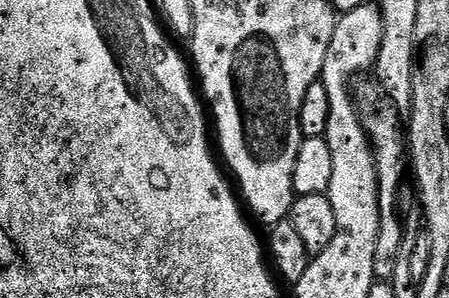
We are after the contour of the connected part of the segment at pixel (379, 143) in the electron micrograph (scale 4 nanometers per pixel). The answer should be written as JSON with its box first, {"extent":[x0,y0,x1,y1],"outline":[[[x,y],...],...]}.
{"extent":[354,76,406,280],"outline":[[[364,76],[355,83],[354,101],[362,128],[368,133],[368,139],[372,142],[372,151],[376,154],[376,171],[380,189],[380,223],[378,241],[374,247],[374,272],[377,279],[391,280],[394,276],[394,267],[398,265],[398,252],[402,248],[404,239],[402,210],[400,214],[400,189],[404,186],[404,174],[406,178],[406,130],[402,120],[400,124],[402,112],[375,77]]]}

